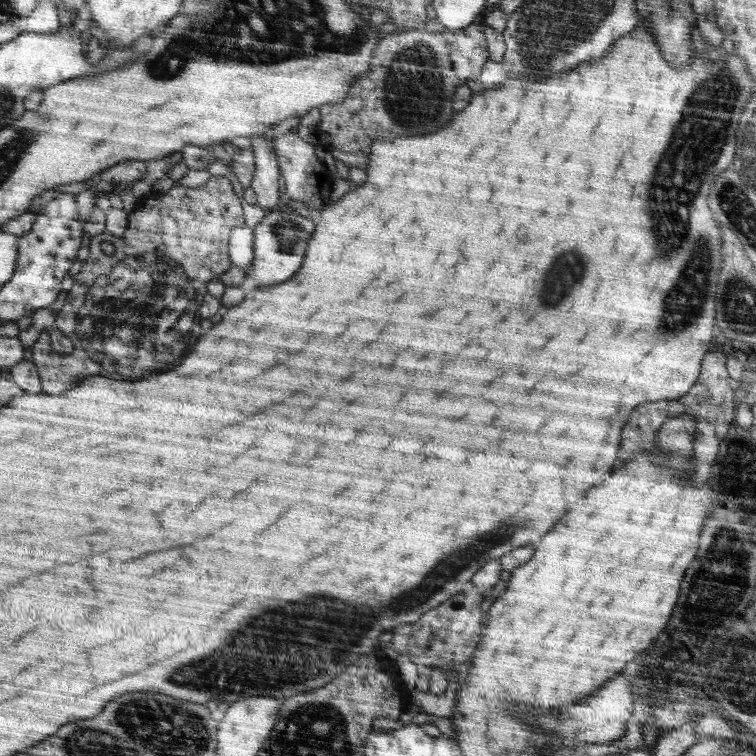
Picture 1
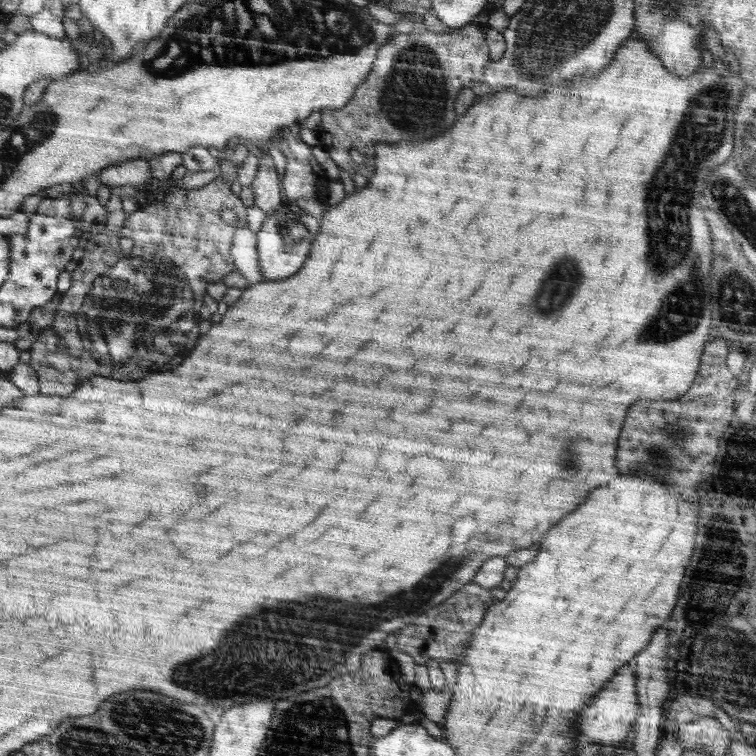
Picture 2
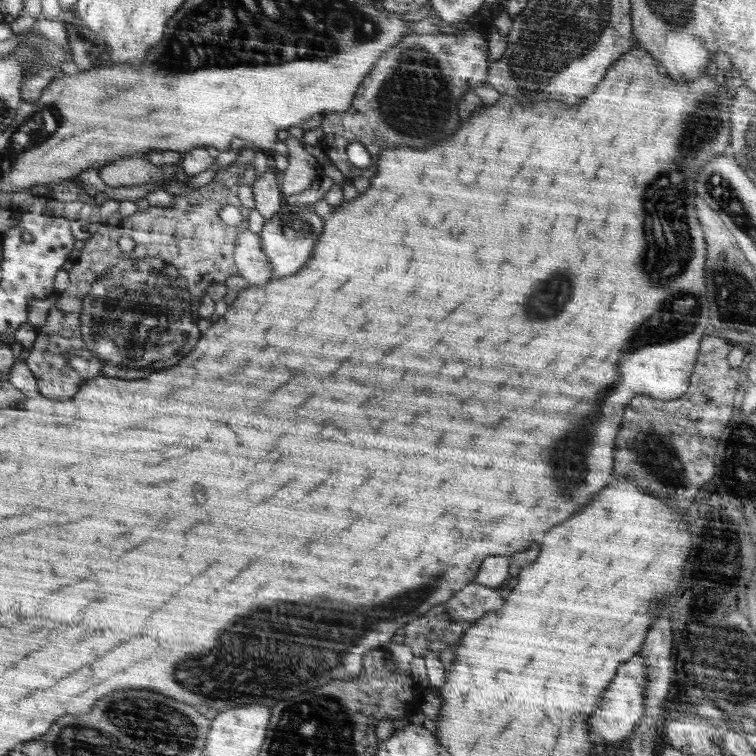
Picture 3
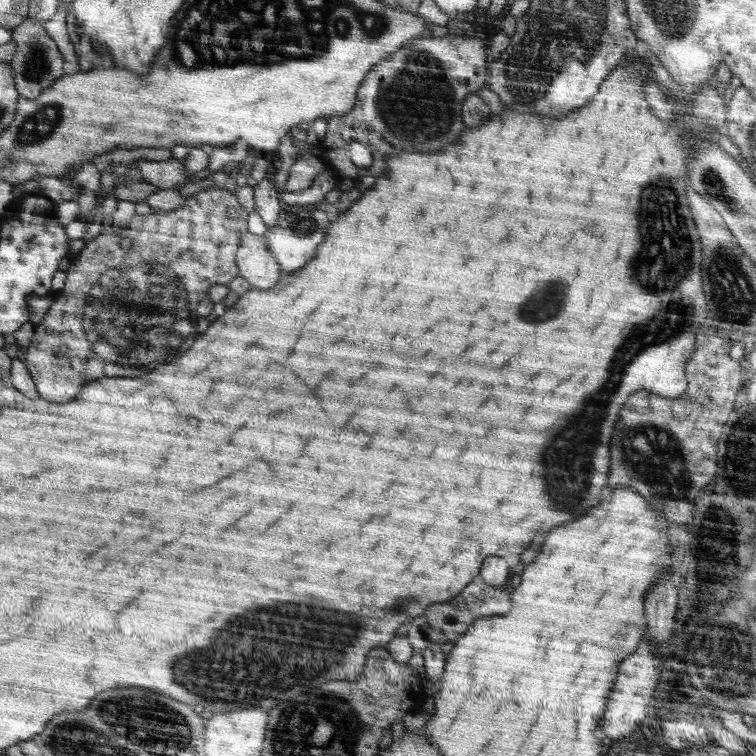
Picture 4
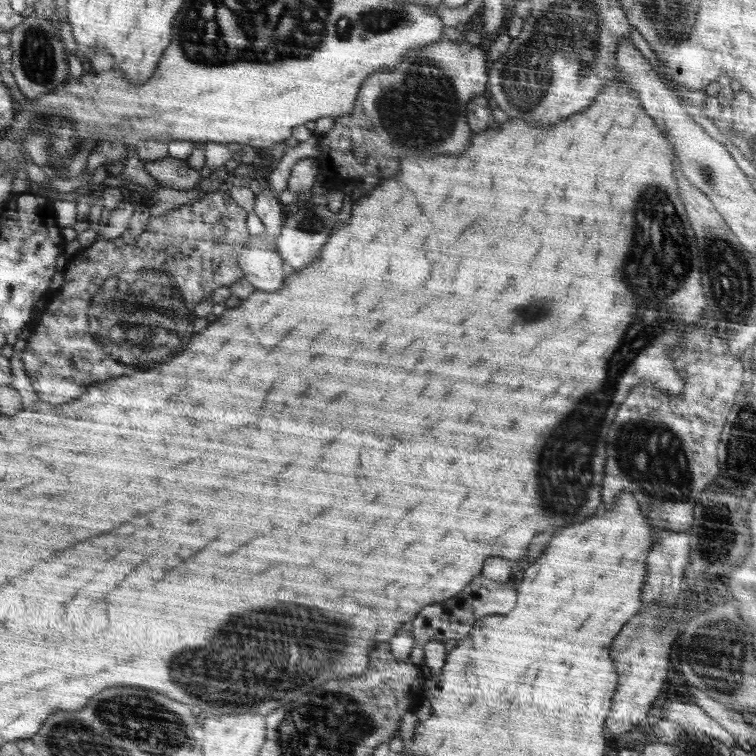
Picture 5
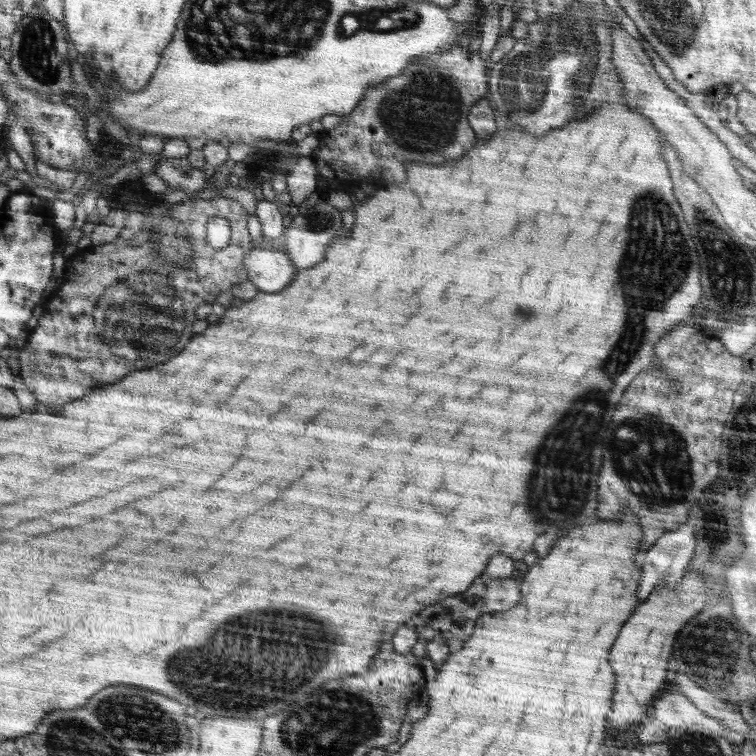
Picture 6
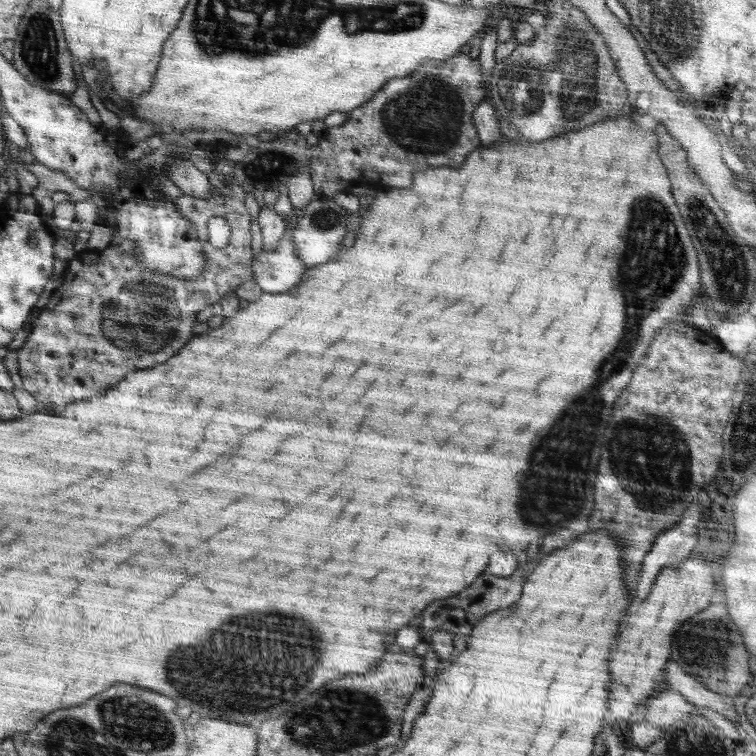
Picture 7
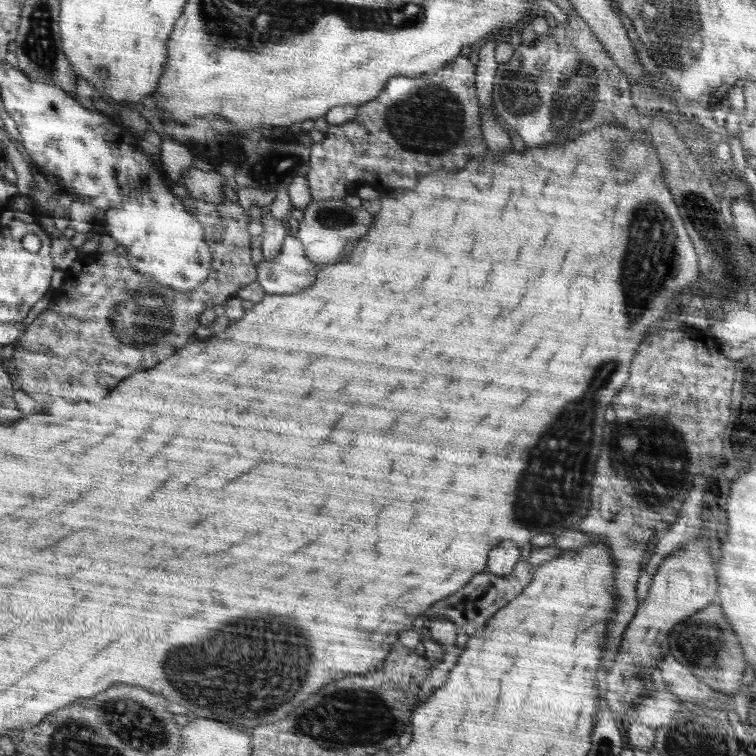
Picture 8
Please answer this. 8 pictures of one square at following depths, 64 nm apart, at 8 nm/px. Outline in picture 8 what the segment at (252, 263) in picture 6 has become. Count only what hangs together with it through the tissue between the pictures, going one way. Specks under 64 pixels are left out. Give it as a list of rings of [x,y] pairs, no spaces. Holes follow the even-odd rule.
[[[288,234],[282,242],[280,251],[280,254],[274,260],[258,262],[258,284],[264,289],[264,292],[276,295],[296,294],[306,290],[308,286],[312,286],[319,268],[306,257],[302,241]]]

